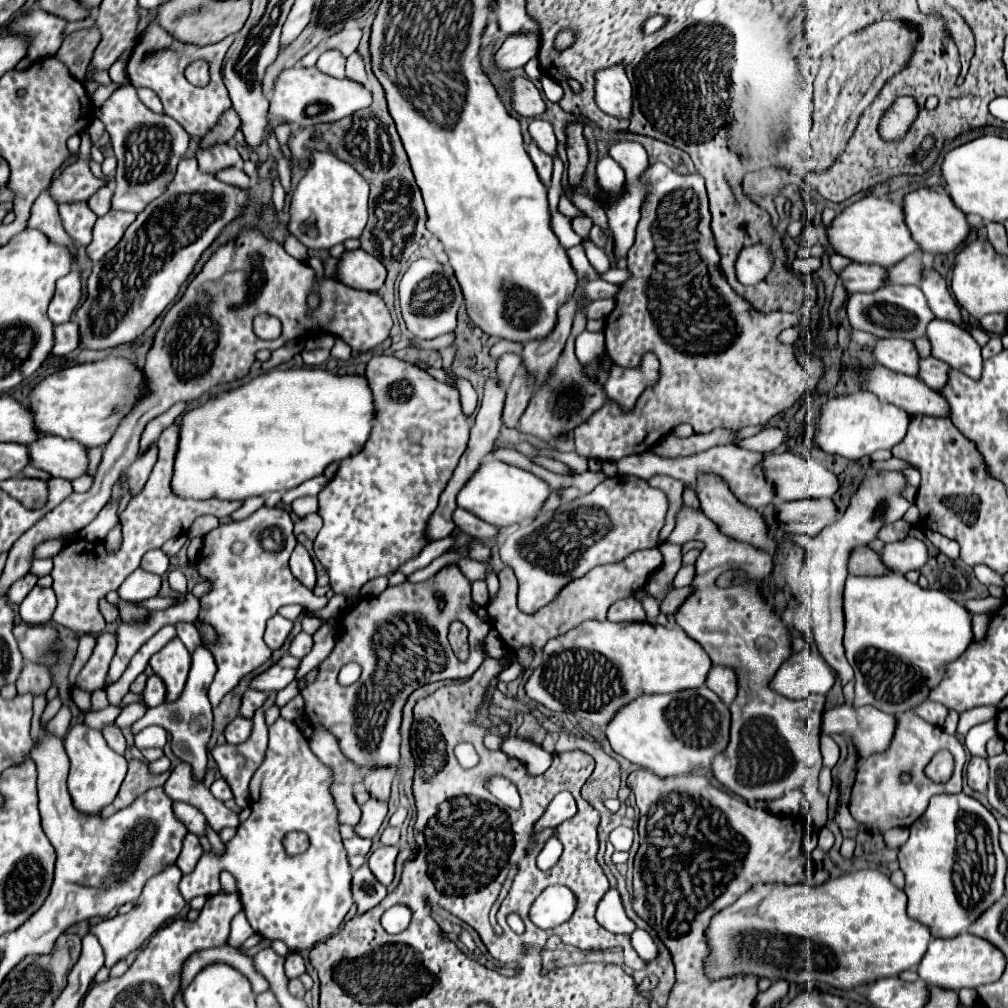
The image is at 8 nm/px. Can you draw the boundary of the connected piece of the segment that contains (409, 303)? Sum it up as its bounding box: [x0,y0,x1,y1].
[400,258,464,340]

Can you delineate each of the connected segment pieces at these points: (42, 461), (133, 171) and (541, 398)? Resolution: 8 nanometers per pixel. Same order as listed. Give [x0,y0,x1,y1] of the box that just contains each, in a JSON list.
[[28,436,88,480],[98,86,190,214],[518,336,606,440]]

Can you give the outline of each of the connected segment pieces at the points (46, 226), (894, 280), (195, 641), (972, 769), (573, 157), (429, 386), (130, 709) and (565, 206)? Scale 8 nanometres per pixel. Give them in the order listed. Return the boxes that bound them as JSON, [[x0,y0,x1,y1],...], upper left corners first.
[[28,188,76,254],[888,250,922,284],[176,622,200,652],[966,758,988,792],[568,124,588,186],[314,356,470,598],[116,704,146,728],[558,194,582,219]]

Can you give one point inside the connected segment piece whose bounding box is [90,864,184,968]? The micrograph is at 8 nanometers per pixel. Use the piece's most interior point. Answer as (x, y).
(160, 900)

